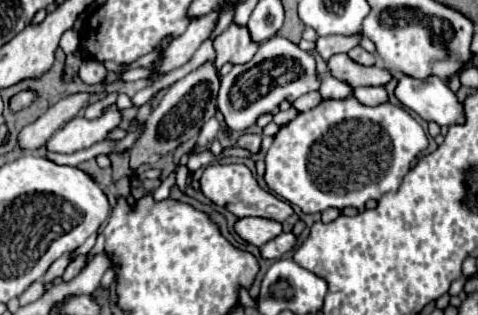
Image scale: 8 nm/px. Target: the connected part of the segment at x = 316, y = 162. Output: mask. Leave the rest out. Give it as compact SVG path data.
M350 97L350 99L344 99L344 101L322 101L318 107L310 109L310 111L304 111L304 113L298 113L296 119L292 119L288 125L280 127L280 131L276 133L274 137L274 143L266 155L266 171L264 171L264 181L266 185L276 191L282 199L286 199L288 203L292 205L298 205L304 213L322 213L324 209L328 207L336 207L336 209L344 209L344 207L356 207L356 209L362 209L366 205L366 201L370 199L378 199L386 193L394 193L398 191L400 183L402 183L402 177L408 173L410 169L410 163L428 147L428 141L426 141L426 133L424 129L420 127L420 123L416 119L412 119L402 107L396 107L396 105L390 105L390 103L380 103L380 105L362 105L358 99Z

